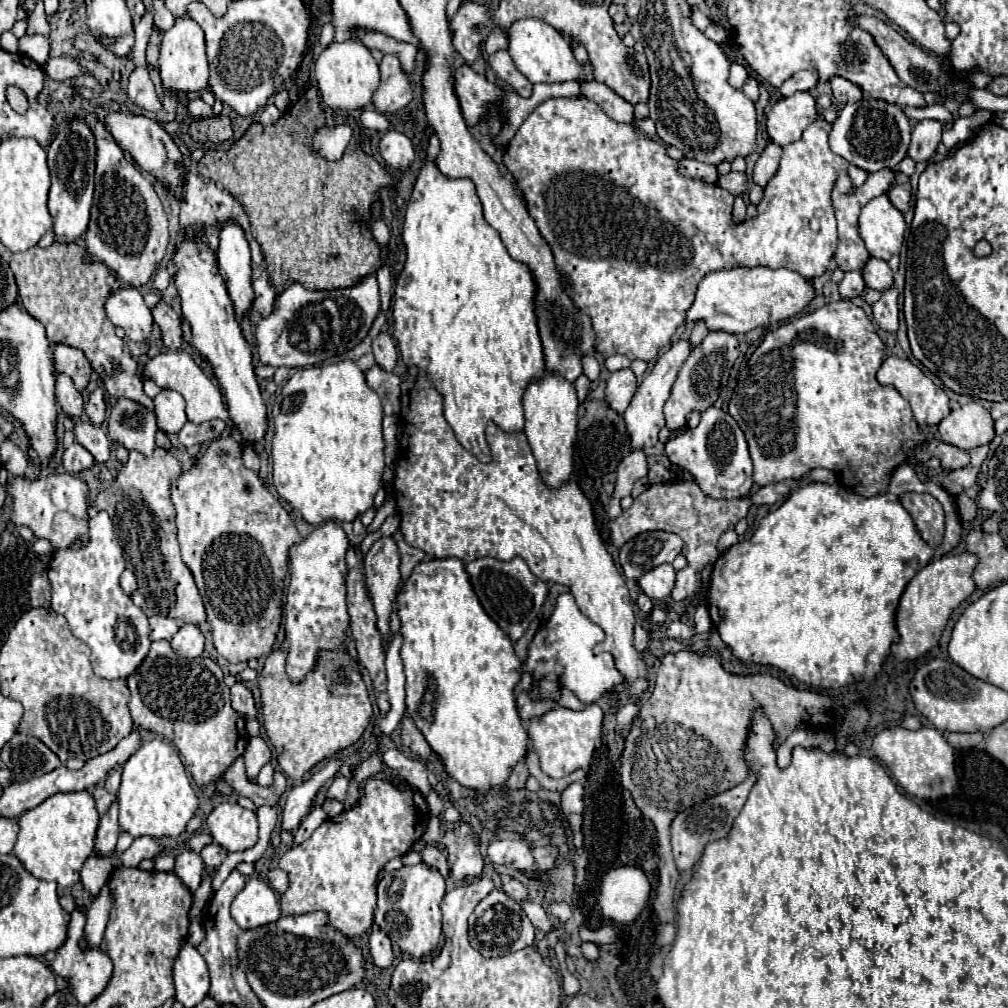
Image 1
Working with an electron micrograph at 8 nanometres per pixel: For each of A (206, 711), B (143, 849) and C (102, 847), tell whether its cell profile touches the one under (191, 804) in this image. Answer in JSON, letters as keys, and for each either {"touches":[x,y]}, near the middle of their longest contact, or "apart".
{"A":{"touches":[182,760]},"B":{"touches":[146,835]},"C":{"touches":[118,815]}}

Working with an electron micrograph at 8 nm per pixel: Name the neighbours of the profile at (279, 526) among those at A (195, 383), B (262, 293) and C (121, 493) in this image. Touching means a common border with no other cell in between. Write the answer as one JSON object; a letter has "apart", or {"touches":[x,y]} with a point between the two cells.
{"A":{"touches":[241,455]},"B":"apart","C":{"touches":[180,550]}}

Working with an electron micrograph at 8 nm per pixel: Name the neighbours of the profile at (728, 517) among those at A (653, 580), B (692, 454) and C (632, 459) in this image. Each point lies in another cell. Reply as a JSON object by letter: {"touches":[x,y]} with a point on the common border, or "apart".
{"A":{"touches":[673,586]},"B":{"touches":[711,496]},"C":{"touches":[616,517]}}

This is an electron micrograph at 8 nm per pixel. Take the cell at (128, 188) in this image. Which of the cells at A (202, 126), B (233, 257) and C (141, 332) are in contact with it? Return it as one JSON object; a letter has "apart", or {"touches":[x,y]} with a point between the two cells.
{"A":"apart","B":"apart","C":{"touches":[131,286]}}

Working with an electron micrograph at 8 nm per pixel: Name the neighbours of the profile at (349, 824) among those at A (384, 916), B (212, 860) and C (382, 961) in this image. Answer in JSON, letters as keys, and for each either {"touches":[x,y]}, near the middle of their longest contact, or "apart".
{"A":{"touches":[377,896]},"B":"apart","C":{"touches":[369,931]}}

